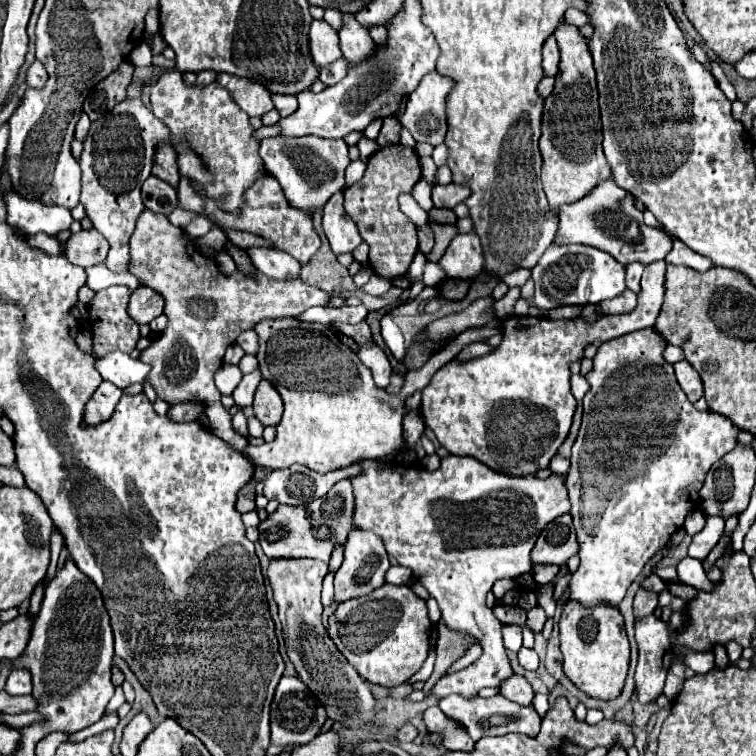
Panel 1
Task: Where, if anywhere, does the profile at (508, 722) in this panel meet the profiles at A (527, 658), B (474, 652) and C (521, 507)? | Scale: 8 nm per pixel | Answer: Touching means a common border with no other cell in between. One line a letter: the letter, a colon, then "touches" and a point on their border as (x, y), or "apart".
A: apart
B: apart
C: touches (458, 695)

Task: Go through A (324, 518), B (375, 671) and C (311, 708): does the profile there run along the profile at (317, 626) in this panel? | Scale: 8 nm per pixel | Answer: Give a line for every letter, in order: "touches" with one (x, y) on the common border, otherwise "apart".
A: touches (300, 558)
B: touches (346, 658)
C: touches (313, 694)

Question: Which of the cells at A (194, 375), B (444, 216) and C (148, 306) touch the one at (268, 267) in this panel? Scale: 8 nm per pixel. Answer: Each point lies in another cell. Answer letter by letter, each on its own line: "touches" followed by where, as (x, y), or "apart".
A: touches (276, 279)
B: apart
C: apart

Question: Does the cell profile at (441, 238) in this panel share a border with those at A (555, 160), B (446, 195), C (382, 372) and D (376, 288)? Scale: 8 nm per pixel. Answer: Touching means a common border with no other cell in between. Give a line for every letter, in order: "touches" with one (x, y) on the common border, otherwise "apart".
A: apart
B: apart
C: apart
D: apart

